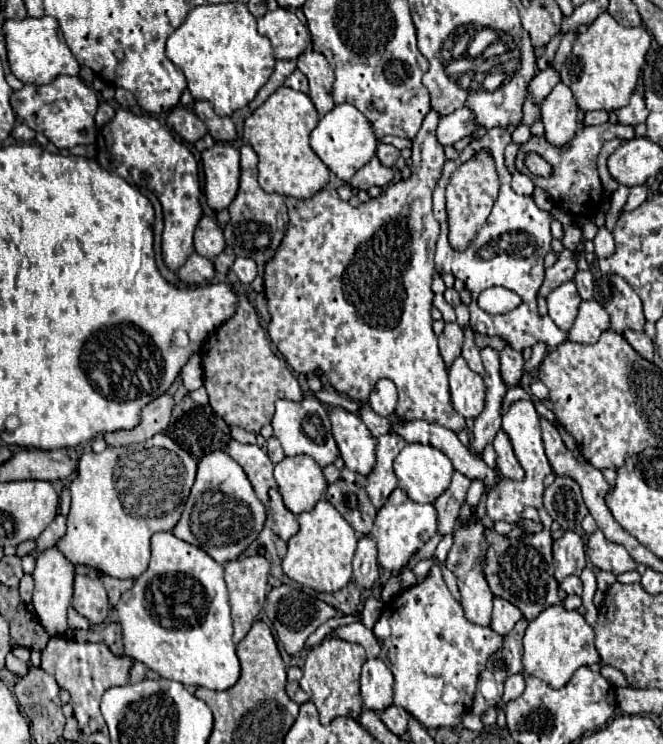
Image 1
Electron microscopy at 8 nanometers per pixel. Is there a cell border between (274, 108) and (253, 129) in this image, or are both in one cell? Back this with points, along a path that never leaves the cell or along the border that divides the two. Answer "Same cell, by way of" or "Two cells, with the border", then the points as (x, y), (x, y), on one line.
Same cell, by way of (275, 125)

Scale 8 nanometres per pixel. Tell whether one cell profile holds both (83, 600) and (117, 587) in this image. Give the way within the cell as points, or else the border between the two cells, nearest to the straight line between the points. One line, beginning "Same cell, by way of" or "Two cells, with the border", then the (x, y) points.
Two cells, with the border (100, 578), (102, 580), (102, 583), (104, 584), (104, 587), (106, 588), (108, 599), (112, 607)

